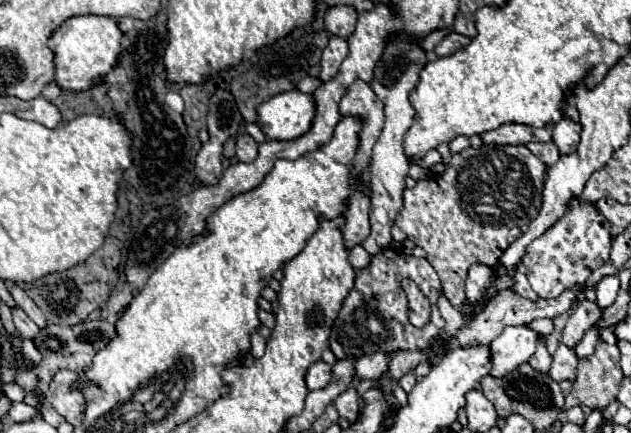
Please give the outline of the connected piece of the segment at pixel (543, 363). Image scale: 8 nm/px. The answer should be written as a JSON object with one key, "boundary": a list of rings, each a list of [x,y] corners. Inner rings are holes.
{"boundary":[[[540,337],[540,345],[536,347],[536,353],[530,357],[528,363],[530,363],[534,369],[538,369],[538,371],[548,371],[548,369],[550,369],[552,355],[550,355],[548,349],[546,349],[546,337]]]}

